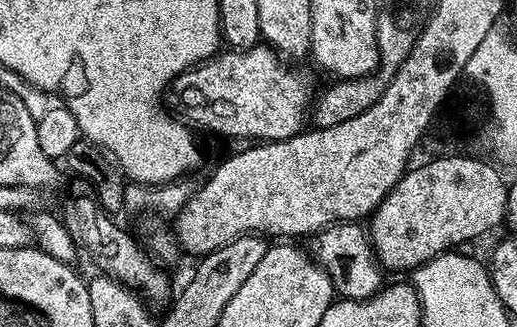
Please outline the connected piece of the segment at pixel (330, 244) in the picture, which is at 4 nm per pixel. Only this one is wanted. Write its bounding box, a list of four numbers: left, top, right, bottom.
[309,222,384,298]

